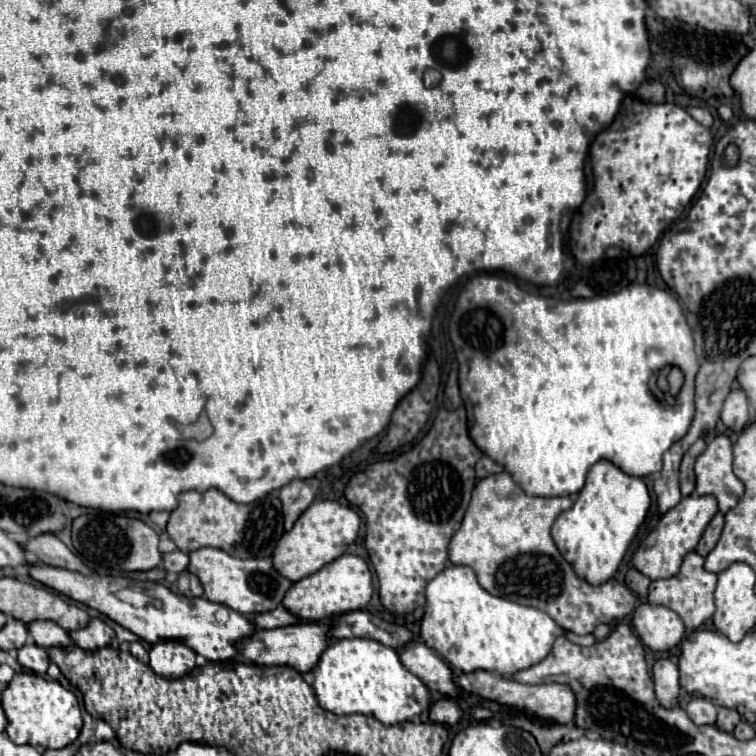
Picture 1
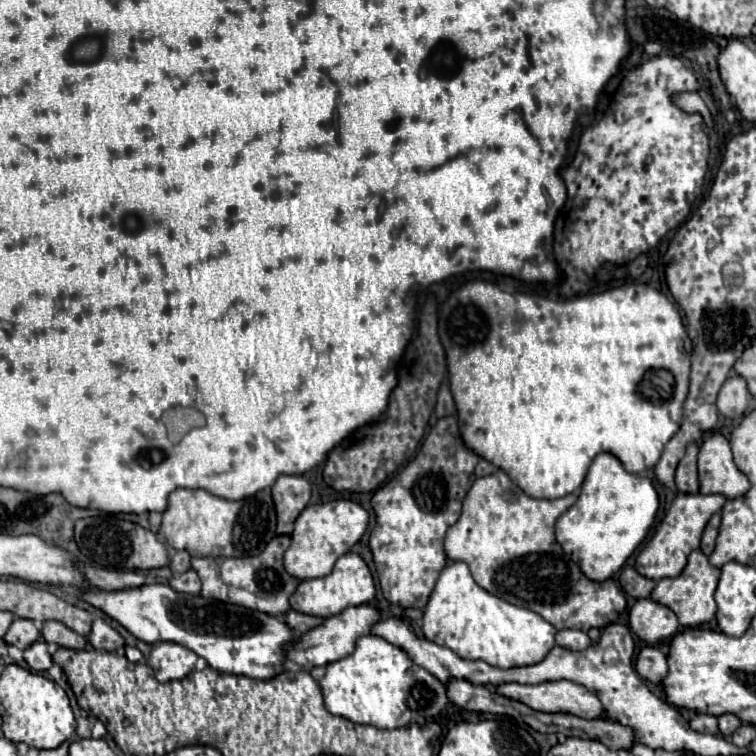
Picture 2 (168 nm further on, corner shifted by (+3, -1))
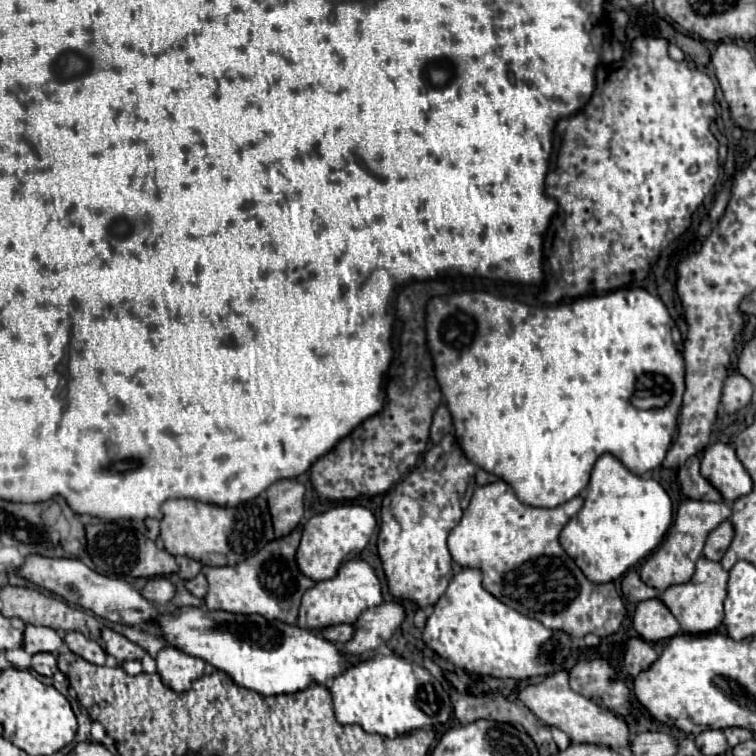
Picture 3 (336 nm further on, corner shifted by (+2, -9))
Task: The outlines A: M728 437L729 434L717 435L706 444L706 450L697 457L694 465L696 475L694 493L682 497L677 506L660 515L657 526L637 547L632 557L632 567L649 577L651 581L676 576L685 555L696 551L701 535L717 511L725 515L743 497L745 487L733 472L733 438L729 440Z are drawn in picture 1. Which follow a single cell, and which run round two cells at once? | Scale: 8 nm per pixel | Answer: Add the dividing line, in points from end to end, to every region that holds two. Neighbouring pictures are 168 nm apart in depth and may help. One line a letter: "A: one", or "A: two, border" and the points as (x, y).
A: two, border (694, 493), (711, 494), (716, 500), (718, 510)

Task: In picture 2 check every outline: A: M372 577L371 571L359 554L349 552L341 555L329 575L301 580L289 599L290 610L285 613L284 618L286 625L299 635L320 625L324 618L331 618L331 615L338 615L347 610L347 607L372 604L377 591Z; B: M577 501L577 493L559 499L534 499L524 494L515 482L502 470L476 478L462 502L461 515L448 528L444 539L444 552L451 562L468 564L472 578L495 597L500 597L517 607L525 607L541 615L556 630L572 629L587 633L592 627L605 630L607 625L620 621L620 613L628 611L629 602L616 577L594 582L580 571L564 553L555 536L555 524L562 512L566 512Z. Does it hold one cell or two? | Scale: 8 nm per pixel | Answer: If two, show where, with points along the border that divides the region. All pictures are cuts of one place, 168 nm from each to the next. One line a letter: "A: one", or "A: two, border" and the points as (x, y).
A: two, border (290, 608), (306, 614), (319, 616), (322, 619)
B: one

